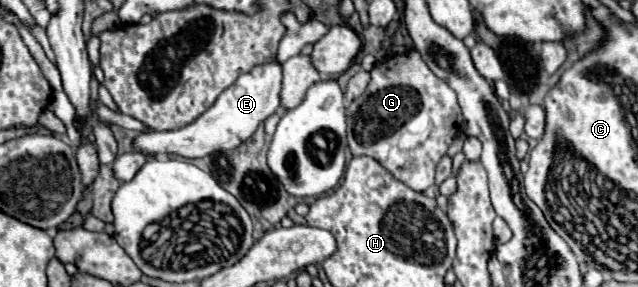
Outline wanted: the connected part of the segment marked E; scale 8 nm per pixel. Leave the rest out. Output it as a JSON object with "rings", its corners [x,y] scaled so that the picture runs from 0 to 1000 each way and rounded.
{"rings":[[[433,213],[423,226],[398,233],[392,254],[382,254],[373,268],[373,282],[354,310],[339,359],[317,394],[304,429],[273,449],[273,456],[226,456],[216,463],[207,484],[207,526],[223,540],[282,540],[292,554],[323,547],[332,533],[370,519],[379,491],[395,477],[395,463],[404,449],[408,429],[417,422],[417,408],[439,387],[439,282],[442,282],[442,240]]]}

